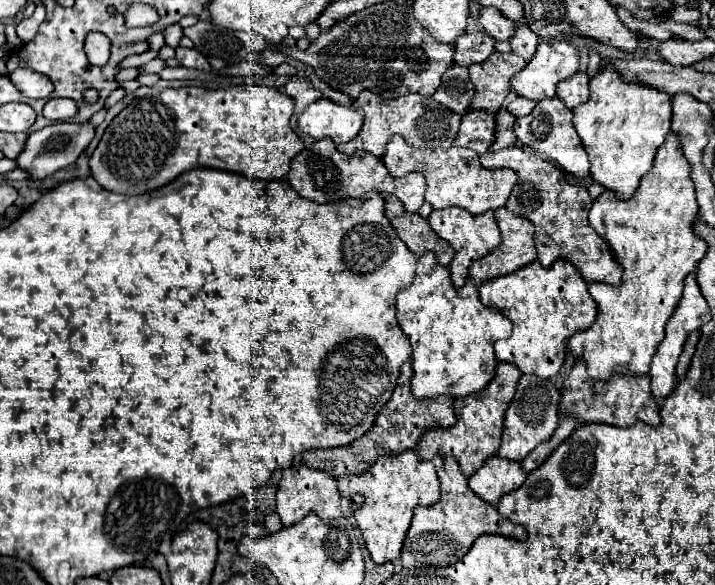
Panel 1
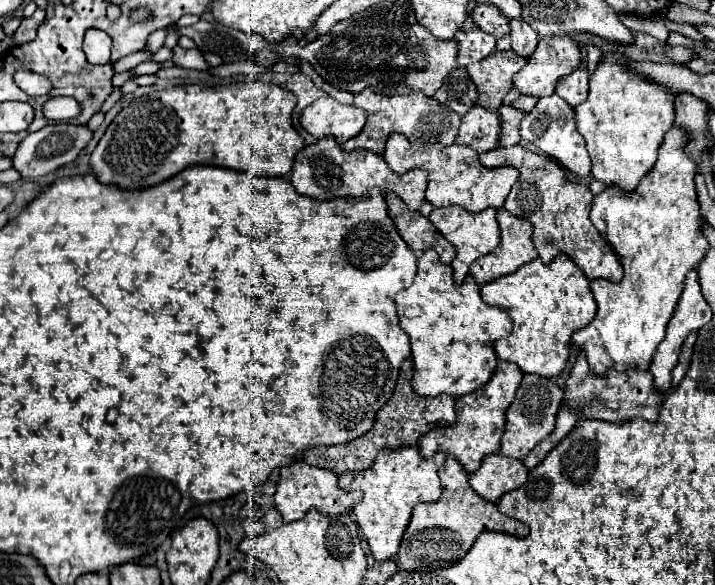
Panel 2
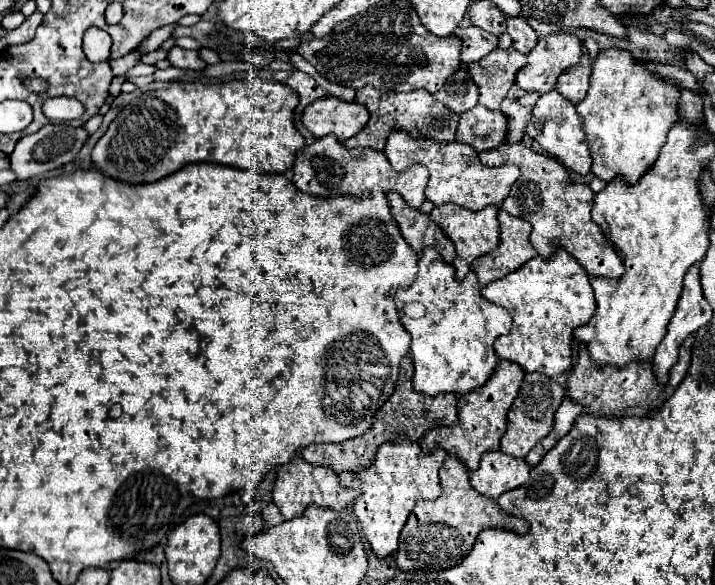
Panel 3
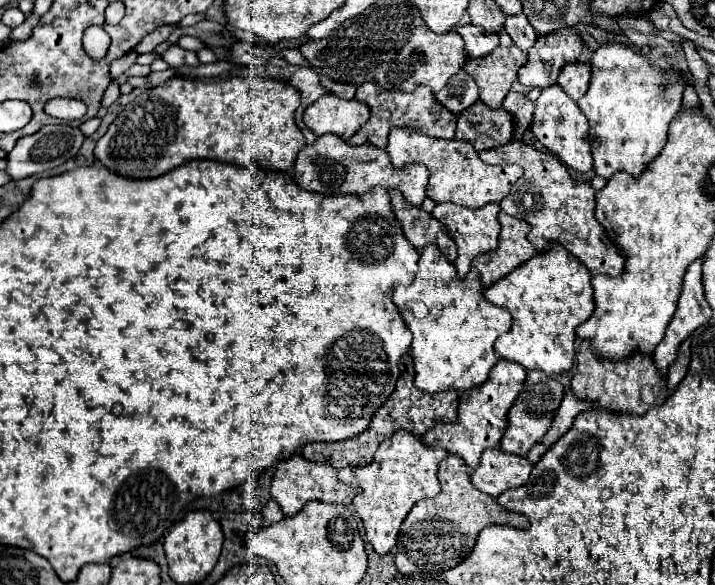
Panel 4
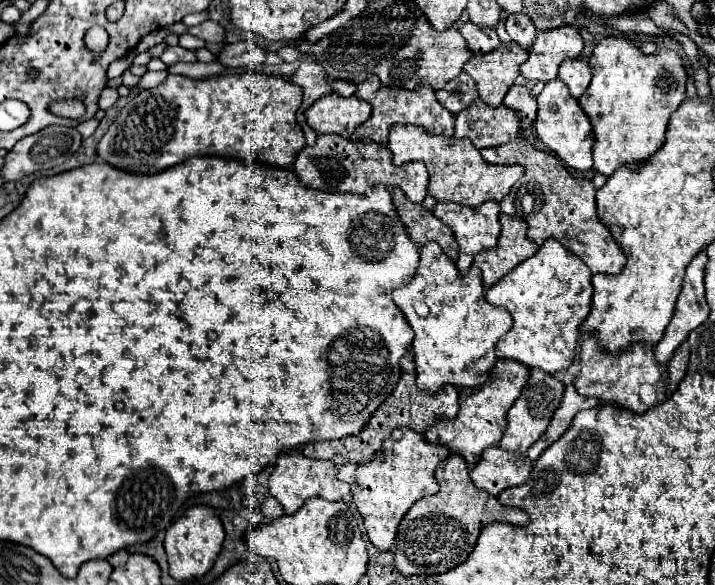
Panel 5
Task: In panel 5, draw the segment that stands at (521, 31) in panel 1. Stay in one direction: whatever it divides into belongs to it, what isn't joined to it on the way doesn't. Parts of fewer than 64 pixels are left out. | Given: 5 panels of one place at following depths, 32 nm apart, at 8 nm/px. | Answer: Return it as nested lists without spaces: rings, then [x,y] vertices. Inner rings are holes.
[[[524,12],[510,14],[506,18],[506,32],[522,50],[528,50],[536,40],[536,28],[532,22],[528,22],[528,16]]]

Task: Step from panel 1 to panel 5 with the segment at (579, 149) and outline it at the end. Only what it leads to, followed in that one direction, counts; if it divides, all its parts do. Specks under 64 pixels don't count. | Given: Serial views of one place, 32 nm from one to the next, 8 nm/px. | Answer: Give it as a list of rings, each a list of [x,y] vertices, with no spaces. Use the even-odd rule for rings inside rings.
[[[560,80],[548,82],[540,96],[536,98],[538,112],[534,130],[542,144],[546,144],[558,158],[574,168],[574,170],[590,170],[592,168],[592,126],[588,122],[588,116],[584,116],[584,110],[580,110],[578,100],[572,100],[568,90],[564,90],[564,84]]]

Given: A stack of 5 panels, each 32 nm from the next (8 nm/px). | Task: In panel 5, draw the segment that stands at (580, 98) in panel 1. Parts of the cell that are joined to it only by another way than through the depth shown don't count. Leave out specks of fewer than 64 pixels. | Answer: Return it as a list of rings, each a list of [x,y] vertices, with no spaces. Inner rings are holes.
[[[576,58],[572,62],[564,62],[564,66],[560,66],[560,74],[558,78],[568,86],[568,92],[572,98],[580,98],[588,84],[590,84],[590,78],[592,78],[592,72],[590,72],[590,66],[586,60],[582,58]]]

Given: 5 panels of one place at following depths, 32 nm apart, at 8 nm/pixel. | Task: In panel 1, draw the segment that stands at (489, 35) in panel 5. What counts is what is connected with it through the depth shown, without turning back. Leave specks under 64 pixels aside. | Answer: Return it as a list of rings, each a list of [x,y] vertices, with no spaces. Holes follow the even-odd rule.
[[[466,32],[456,40],[454,62],[458,66],[472,66],[484,62],[494,52],[494,38],[482,32]]]

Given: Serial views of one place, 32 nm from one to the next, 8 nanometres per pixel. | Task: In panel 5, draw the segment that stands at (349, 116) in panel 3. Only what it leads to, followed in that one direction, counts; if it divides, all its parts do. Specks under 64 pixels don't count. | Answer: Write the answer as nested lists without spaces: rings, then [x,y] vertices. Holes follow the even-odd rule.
[[[326,94],[306,110],[306,122],[316,134],[340,134],[350,138],[354,130],[370,118],[372,108],[358,98]]]

